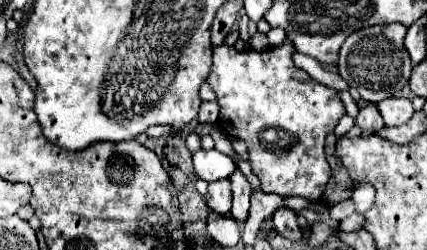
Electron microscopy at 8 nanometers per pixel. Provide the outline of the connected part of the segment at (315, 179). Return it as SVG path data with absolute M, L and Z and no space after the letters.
M285 39L277 47L265 51L247 51L239 53L225 43L213 49L213 67L207 77L207 83L217 93L217 103L221 107L221 125L231 137L239 137L249 145L251 169L261 181L265 193L277 193L281 197L305 197L319 201L327 181L331 179L331 167L325 159L325 137L337 127L339 119L345 115L345 105L339 99L339 93L331 87L325 87L311 79L303 69L293 65L295 47Z

